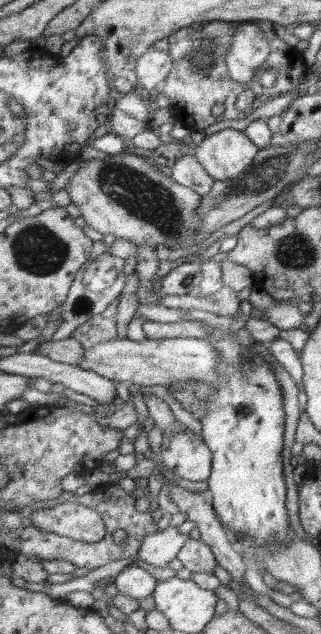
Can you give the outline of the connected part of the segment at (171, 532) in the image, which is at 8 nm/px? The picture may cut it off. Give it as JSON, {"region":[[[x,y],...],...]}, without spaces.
{"region":[[[169,525],[157,534],[149,534],[143,540],[143,546],[136,558],[155,568],[165,569],[167,564],[175,558],[179,548],[189,539],[189,533],[180,534],[176,527]]]}

